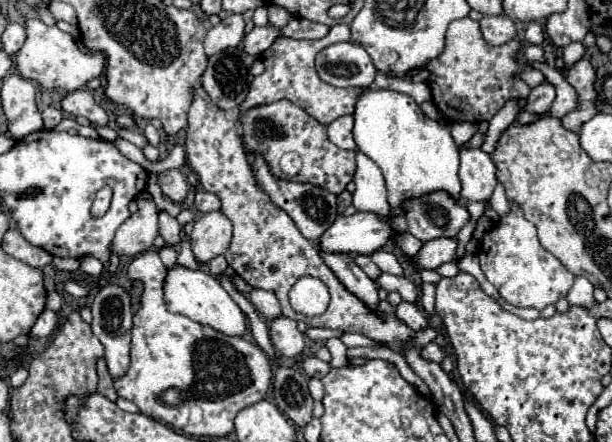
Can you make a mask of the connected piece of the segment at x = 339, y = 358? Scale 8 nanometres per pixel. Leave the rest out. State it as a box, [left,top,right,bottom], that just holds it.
[325,338,348,368]

